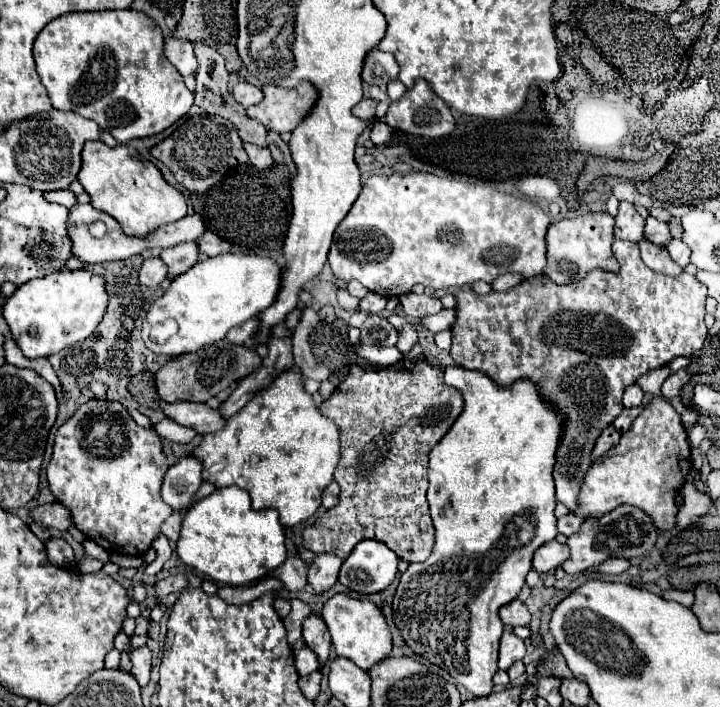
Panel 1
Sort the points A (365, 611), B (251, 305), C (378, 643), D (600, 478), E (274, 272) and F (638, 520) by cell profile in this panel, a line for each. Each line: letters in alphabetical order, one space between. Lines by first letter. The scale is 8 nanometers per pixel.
A C
B E
D
F

